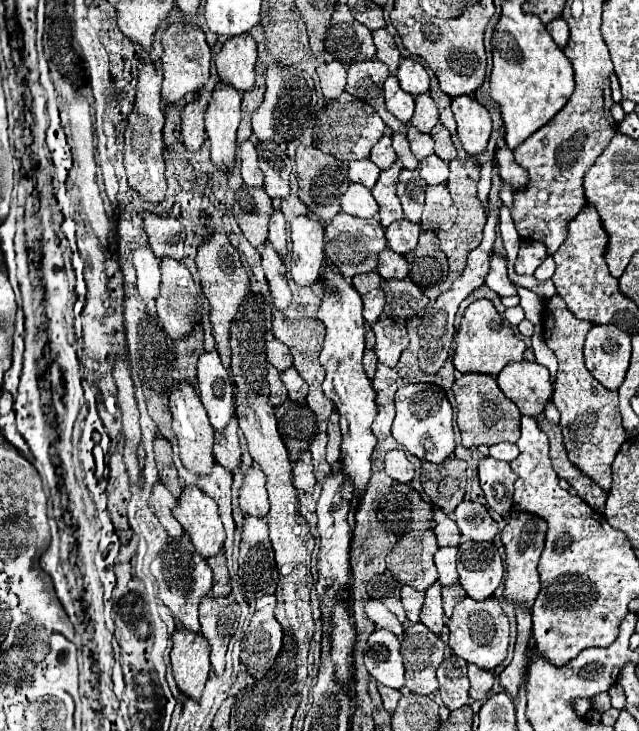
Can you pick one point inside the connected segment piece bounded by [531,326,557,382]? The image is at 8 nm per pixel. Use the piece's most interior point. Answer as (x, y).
(543, 355)

